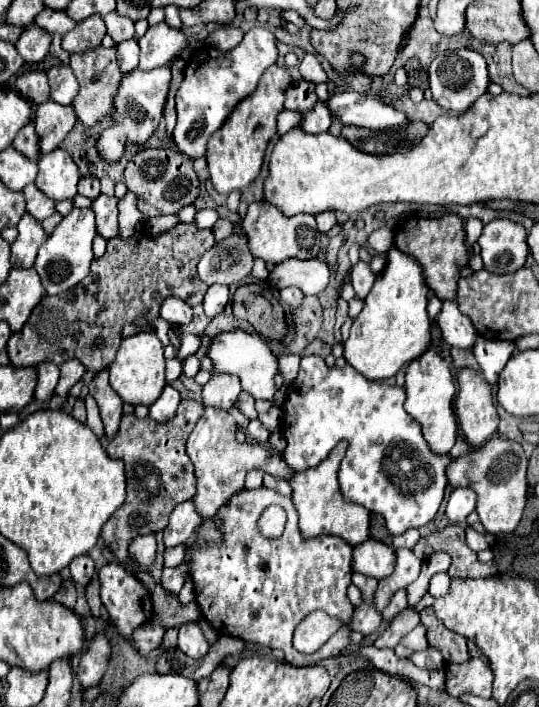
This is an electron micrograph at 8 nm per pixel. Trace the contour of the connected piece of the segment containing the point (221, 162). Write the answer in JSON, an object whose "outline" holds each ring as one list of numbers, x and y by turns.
{"outline":[[270,65,260,77,256,91,244,97,226,117,224,125,208,139,208,171,218,193,232,193,236,189,244,191,258,177,268,141,276,133,276,117,284,107,284,91,288,83,288,71,280,65]]}

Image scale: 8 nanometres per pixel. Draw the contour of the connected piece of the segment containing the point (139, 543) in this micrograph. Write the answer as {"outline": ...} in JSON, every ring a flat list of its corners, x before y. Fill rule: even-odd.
{"outline":[[146,533,146,535,134,537,128,551,130,551,130,557,134,557,142,567,150,565,154,561,154,555,156,555,156,539,154,539,154,535]]}

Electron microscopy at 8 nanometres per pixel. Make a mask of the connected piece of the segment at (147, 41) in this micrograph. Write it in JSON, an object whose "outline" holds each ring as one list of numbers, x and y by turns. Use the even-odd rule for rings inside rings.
{"outline":[[166,23,150,27,146,35,138,39,138,45,140,45,138,69,156,69,162,65,170,65,174,57,192,53,192,49,186,45,184,33,168,27]]}

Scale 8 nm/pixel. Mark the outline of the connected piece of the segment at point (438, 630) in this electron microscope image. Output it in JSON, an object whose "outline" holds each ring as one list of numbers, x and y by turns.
{"outline":[[426,607,422,611,422,623,428,627,428,643,442,653,446,663,462,663,464,659,470,657,466,639,458,633,448,631,436,617,432,607]]}

